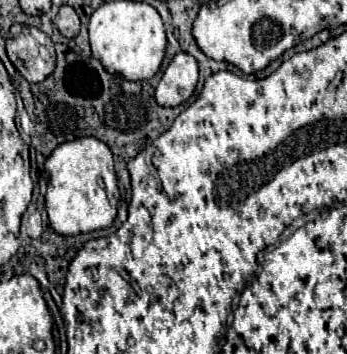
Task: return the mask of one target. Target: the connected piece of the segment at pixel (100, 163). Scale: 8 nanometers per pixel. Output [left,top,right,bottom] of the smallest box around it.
[45,138,119,236]

